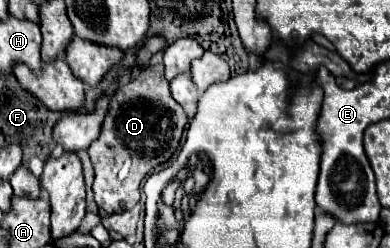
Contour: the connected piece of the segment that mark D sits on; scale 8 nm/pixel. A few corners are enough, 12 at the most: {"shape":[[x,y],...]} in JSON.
{"shape":[[163,63],[111,97],[89,147],[95,203],[133,209],[187,115]]}

